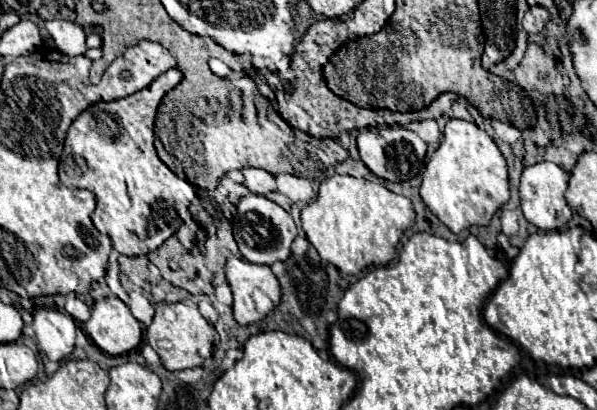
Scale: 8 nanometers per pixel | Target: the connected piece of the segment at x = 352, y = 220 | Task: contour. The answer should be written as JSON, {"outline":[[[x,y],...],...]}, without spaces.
{"outline":[[[335,174],[321,182],[317,198],[301,210],[301,222],[309,242],[317,248],[323,260],[337,266],[341,274],[359,274],[367,266],[385,266],[395,258],[397,242],[401,240],[403,232],[415,222],[415,210],[409,198],[387,190],[383,184]]]}

